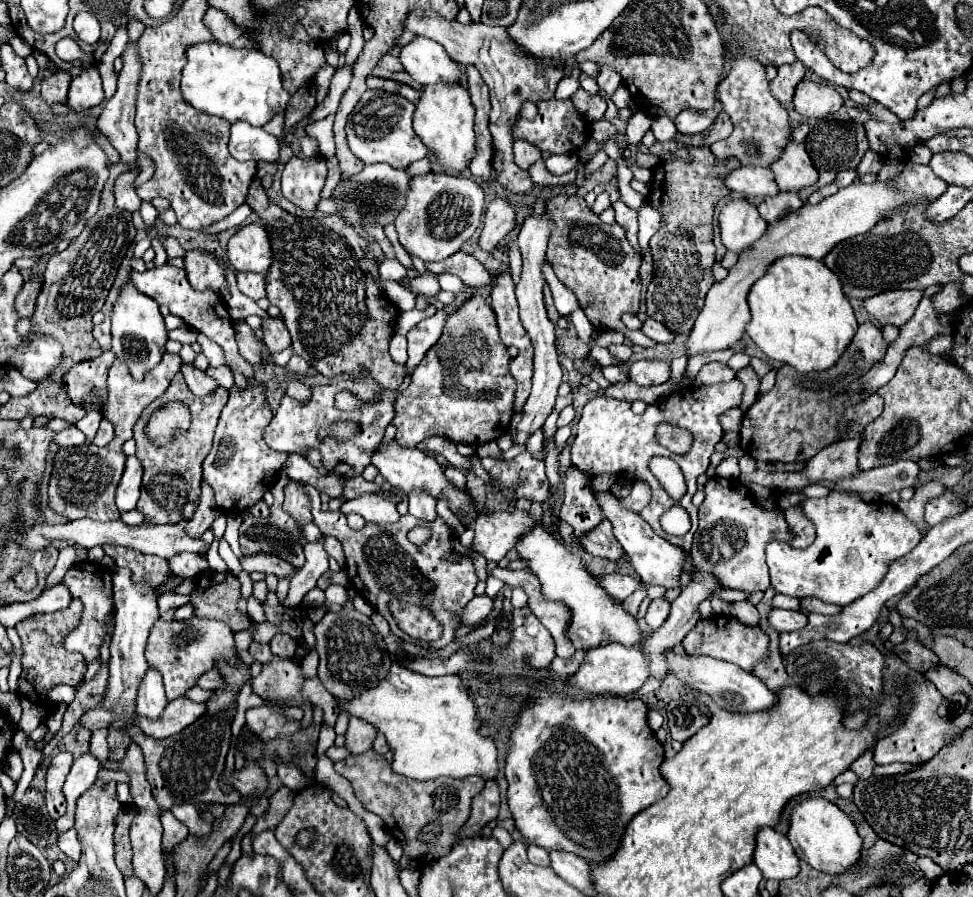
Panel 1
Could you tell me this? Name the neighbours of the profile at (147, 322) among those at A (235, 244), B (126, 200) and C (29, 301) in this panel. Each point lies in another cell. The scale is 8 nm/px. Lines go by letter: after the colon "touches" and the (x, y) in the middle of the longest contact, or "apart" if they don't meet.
A: apart
B: apart
C: apart

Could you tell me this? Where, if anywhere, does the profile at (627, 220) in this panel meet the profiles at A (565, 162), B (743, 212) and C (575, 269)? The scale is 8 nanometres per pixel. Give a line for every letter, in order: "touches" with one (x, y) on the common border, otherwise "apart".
A: apart
B: apart
C: touches (627, 239)

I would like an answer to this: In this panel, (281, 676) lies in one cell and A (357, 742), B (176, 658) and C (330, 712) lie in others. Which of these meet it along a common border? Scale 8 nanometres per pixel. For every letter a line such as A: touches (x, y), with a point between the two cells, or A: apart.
A: apart
B: apart
C: touches (300, 691)

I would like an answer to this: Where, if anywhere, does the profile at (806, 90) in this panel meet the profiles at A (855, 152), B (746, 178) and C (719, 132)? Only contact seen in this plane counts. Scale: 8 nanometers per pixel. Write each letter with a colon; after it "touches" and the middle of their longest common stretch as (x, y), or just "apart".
A: touches (819, 118)
B: apart
C: apart

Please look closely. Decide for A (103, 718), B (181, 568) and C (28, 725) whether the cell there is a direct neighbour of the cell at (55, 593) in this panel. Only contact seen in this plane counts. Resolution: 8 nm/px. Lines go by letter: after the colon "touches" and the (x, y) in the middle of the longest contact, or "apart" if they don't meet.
A: apart
B: apart
C: touches (65, 607)

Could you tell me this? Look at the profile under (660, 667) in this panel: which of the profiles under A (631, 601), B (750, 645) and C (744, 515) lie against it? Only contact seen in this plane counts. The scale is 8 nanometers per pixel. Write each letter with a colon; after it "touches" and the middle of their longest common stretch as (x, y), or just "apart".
A: apart
B: touches (690, 630)
C: touches (711, 574)

